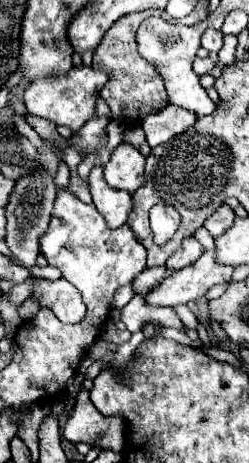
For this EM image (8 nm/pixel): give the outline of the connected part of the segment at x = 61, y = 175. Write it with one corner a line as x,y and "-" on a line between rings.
64,162
58,164
58,170
56,170
56,176
54,176
54,182
56,182
56,188
64,188
68,182
70,182
70,170

